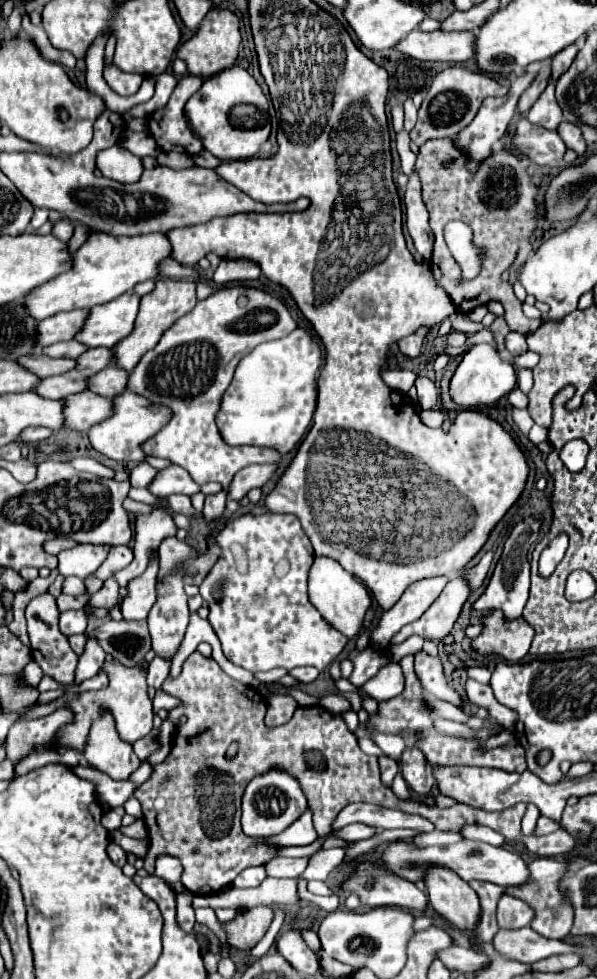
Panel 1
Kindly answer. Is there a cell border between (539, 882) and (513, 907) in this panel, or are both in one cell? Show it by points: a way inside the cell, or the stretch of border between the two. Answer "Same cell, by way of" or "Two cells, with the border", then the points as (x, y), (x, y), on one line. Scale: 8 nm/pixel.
Two cells, with the border (507, 894), (523, 898), (528, 905), (533, 906), (536, 910), (535, 919), (530, 923), (530, 926)

